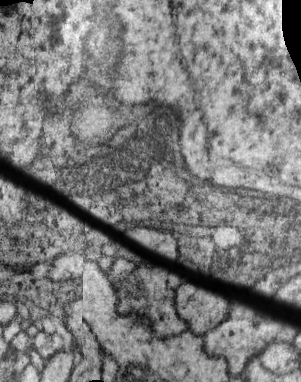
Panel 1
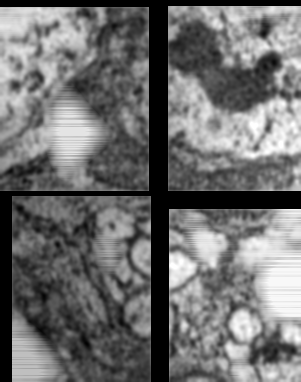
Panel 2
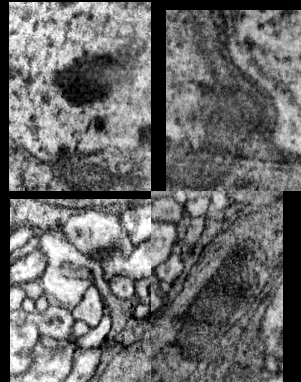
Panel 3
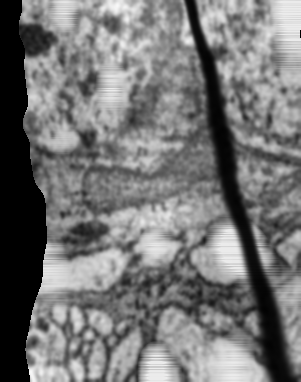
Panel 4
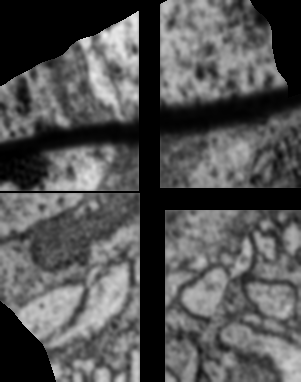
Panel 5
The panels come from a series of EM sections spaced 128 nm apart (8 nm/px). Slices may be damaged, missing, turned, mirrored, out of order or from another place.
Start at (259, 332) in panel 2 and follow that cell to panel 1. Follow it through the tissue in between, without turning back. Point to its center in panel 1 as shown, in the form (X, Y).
(57, 374)

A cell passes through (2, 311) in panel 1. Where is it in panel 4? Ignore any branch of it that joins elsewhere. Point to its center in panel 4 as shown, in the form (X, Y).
(59, 311)

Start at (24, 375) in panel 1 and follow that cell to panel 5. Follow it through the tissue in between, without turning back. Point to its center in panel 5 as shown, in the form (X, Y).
(103, 377)

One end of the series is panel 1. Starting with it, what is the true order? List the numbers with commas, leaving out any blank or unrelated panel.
1, 4, 5, 2, 3

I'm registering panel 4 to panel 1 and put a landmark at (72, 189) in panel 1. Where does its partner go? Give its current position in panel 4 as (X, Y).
(145, 193)

